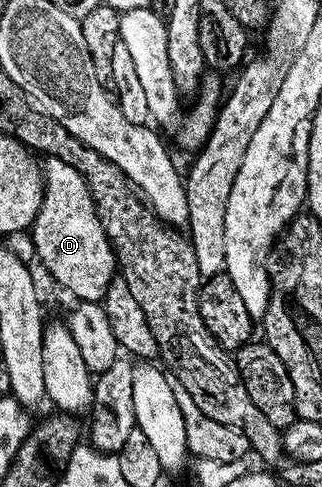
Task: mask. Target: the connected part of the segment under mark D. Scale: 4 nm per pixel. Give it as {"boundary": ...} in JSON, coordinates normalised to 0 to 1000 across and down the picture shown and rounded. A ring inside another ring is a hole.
{"boundary":[[[140,322],[130,355],[137,409],[93,466],[99,505],[112,511],[127,542],[149,552],[152,567],[180,585],[202,587],[227,604],[227,614],[311,620],[335,598],[335,585],[363,569],[366,540],[360,515],[348,511],[298,439],[286,398],[273,392],[258,361],[230,353],[217,337],[193,337],[193,329]]]}

